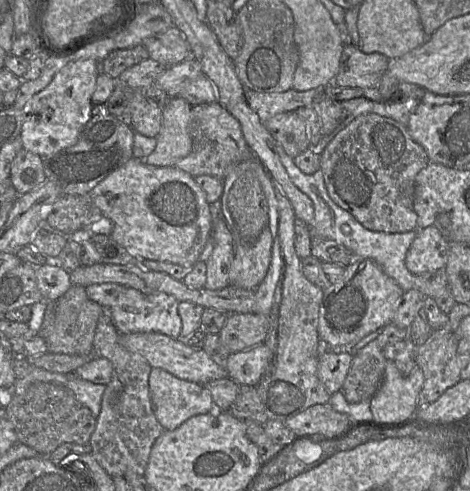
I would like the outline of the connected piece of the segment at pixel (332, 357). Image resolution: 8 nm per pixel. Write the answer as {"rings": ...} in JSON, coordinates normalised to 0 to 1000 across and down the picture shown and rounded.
{"rings":[[[700,711],[681,721],[677,766],[704,802],[728,794],[751,729],[740,713]]]}

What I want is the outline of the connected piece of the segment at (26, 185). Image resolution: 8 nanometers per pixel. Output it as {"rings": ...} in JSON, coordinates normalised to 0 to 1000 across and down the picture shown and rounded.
{"rings":[[[47,301],[23,334],[19,367],[40,399],[83,381],[100,367],[91,322]]]}

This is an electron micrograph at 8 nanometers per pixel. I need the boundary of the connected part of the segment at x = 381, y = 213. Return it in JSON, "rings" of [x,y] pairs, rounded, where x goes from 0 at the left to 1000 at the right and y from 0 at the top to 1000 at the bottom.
{"rings":[[[798,230],[766,234],[753,240],[751,246],[717,271],[717,275],[694,295],[681,312],[681,326],[681,346],[687,352],[691,379],[702,403],[721,422],[747,434],[777,464],[789,470],[821,475],[860,475],[889,466],[889,440],[881,428],[883,365],[887,354],[915,332],[915,326],[906,305],[874,279],[866,257],[830,238],[811,236]]]}

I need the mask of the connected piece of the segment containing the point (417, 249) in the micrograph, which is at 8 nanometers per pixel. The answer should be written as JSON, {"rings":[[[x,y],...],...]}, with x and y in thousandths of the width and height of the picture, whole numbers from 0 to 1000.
{"rings":[[[926,460],[889,466],[887,479],[866,511],[862,538],[881,560],[947,548],[960,495]]]}

